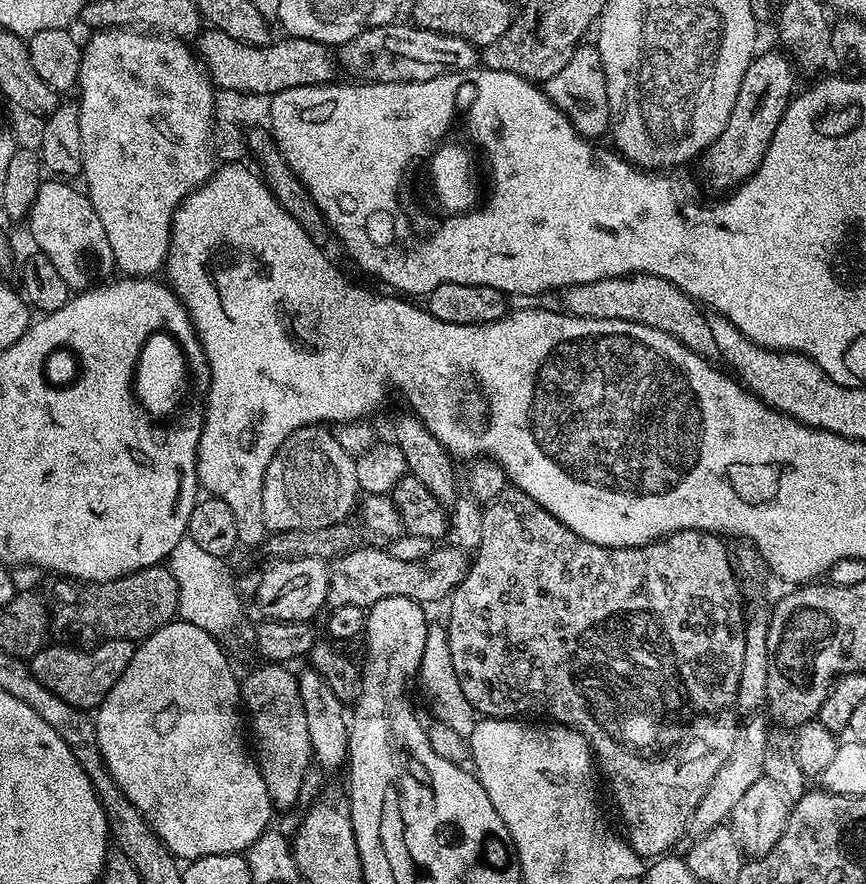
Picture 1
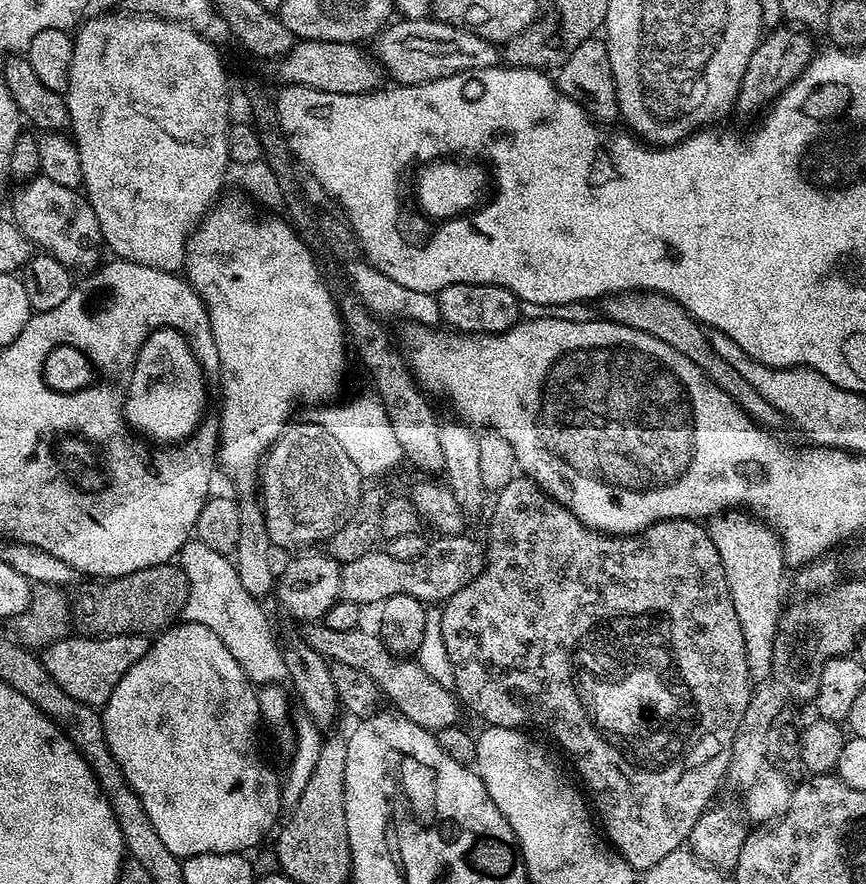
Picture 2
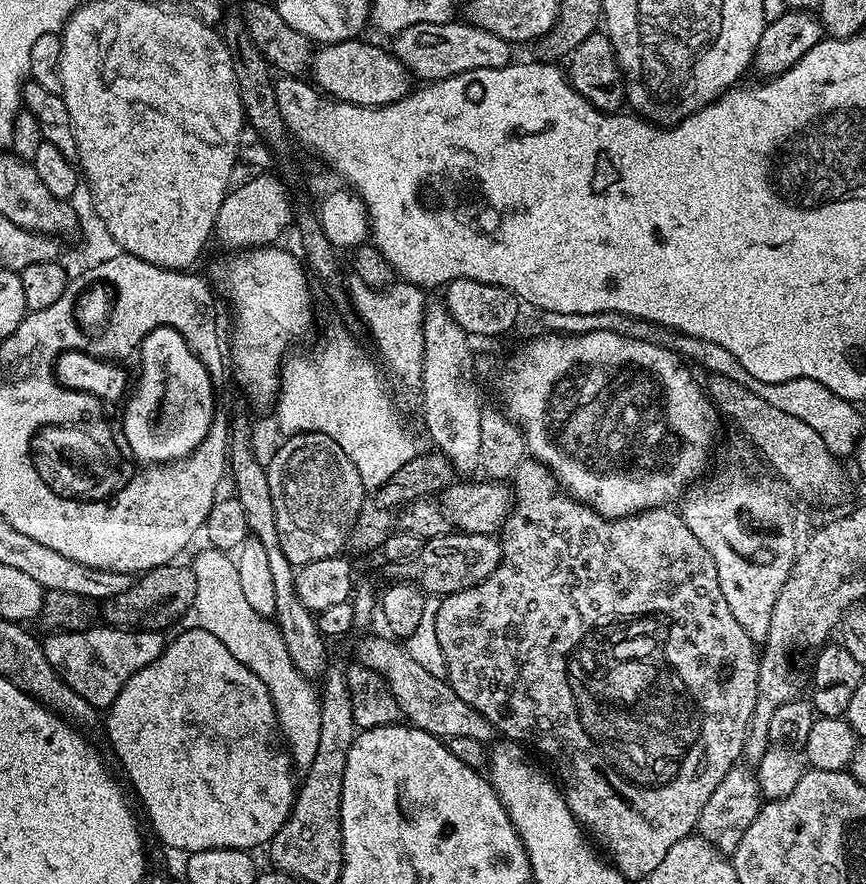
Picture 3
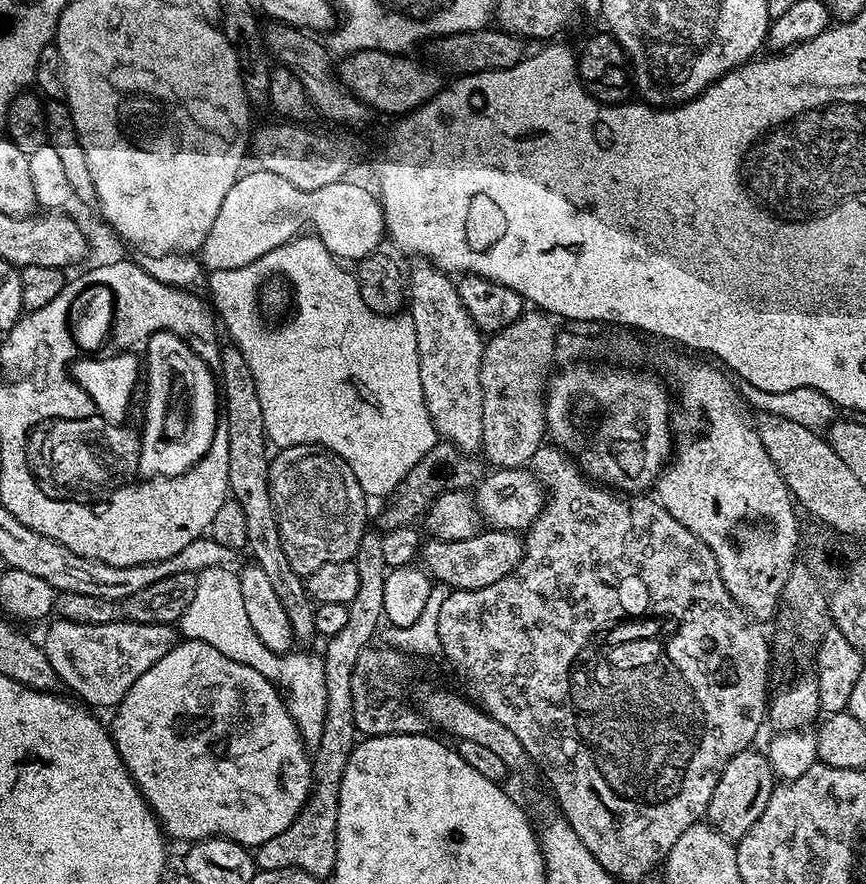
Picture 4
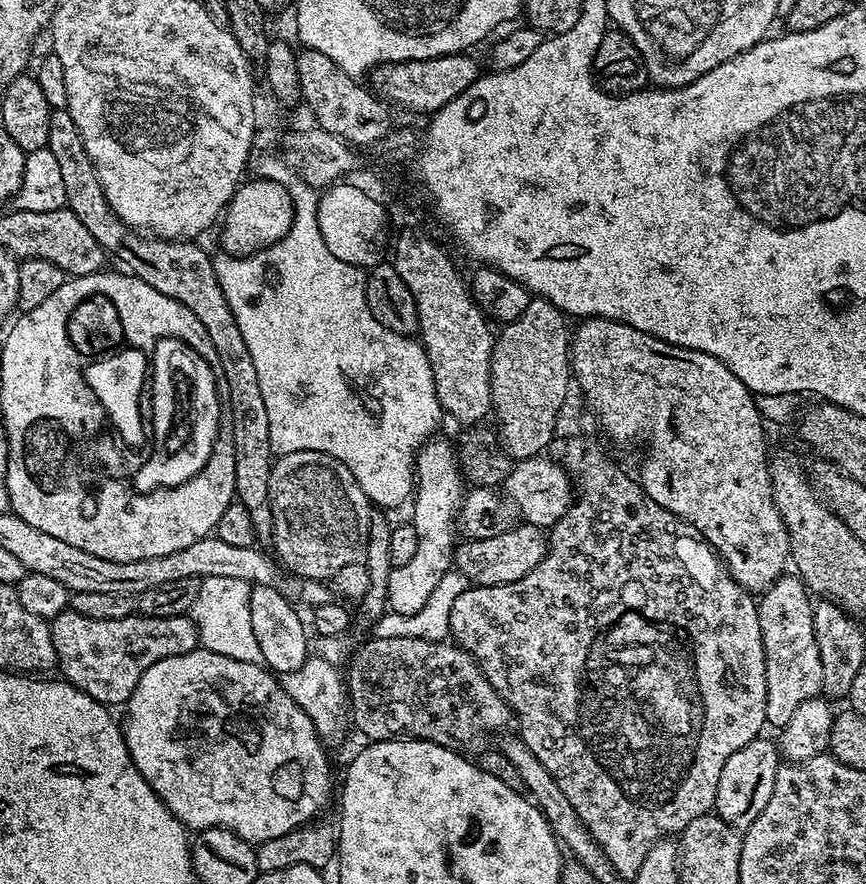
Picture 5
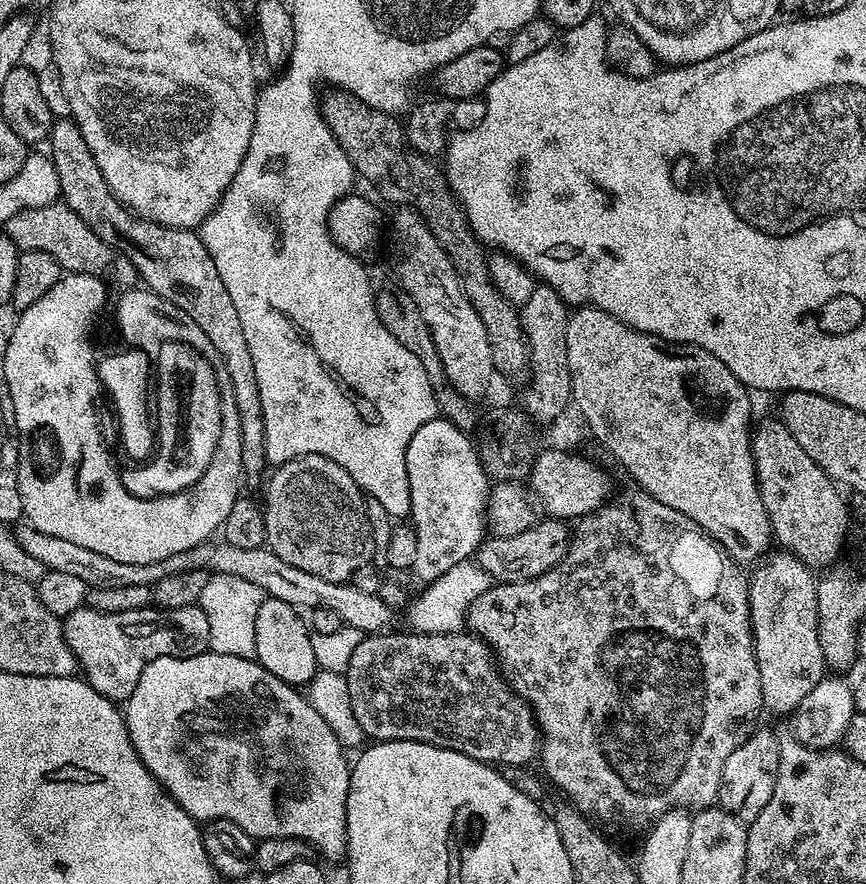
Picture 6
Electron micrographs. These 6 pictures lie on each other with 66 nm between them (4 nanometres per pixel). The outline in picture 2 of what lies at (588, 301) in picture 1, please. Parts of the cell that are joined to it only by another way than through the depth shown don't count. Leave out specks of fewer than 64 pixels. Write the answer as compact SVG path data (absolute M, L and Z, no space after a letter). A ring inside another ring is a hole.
M619 292L616 296L603 297L599 301L598 307L604 311L601 312L603 319L613 320L615 324L622 326L630 326L634 330L642 330L646 334L674 346L674 350L686 354L707 374L714 382L714 386L718 386L718 390L726 390L726 394L730 394L730 398L734 398L736 405L761 428L776 430L779 424L785 423L782 413L774 410L774 406L770 406L770 402L766 402L766 398L762 398L762 394L758 394L754 390L754 386L750 386L750 382L746 382L746 378L742 378L742 374L738 374L738 370L734 370L734 366L722 362L718 350L714 350L705 325L699 324L680 304L674 303L667 296Z

